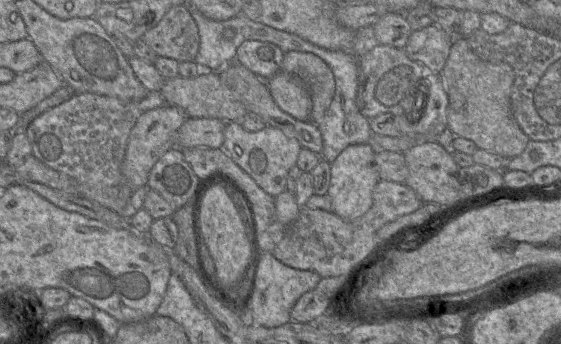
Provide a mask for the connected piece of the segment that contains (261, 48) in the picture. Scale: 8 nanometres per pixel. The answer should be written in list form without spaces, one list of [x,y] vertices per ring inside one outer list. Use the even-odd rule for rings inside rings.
[[[246,40],[237,49],[236,60],[263,80],[280,71],[284,52],[270,42]]]

